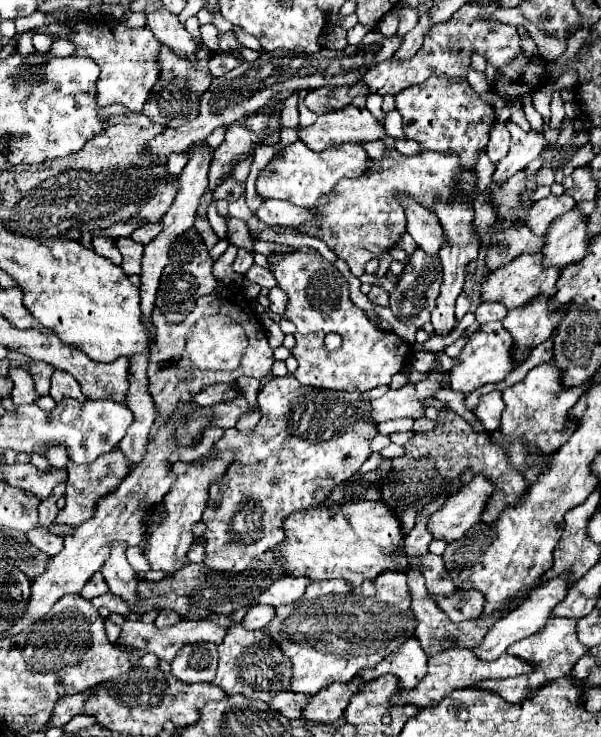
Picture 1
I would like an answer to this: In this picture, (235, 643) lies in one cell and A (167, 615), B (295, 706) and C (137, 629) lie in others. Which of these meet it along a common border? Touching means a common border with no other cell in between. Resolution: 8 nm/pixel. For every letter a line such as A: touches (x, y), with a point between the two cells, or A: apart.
A: apart
B: touches (277, 693)
C: touches (224, 636)

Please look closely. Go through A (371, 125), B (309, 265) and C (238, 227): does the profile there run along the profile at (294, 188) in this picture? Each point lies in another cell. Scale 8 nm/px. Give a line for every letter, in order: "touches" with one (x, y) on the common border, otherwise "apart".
A: touches (330, 148)
B: apart
C: apart

